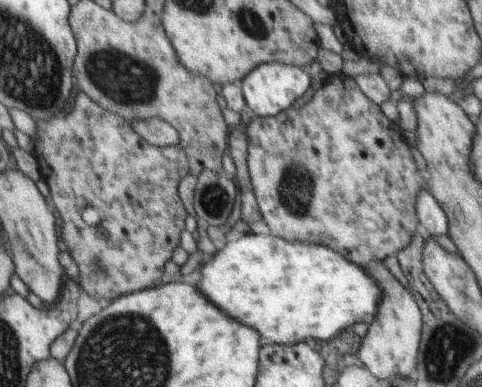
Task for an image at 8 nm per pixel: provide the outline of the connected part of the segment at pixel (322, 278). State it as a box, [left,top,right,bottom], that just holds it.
[194,234,382,345]

